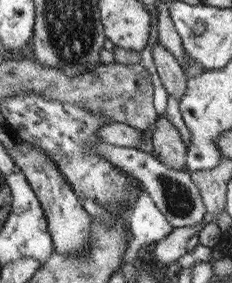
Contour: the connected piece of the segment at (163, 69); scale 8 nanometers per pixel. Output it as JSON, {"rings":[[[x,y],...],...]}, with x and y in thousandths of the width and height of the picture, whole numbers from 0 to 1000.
{"rings":[[[685,141],[655,159],[655,194],[698,300],[720,329],[776,357],[806,311],[810,269],[797,251]]]}

